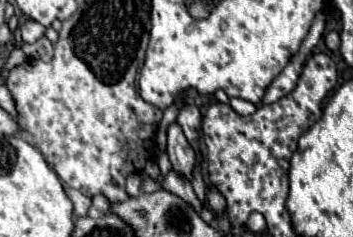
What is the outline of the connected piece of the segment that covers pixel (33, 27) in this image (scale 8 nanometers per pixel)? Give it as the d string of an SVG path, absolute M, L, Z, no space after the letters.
M29 19L21 25L19 31L21 31L21 37L23 37L25 43L35 43L39 37L45 35L45 27L43 27L41 23L37 23L37 21L29 21Z

